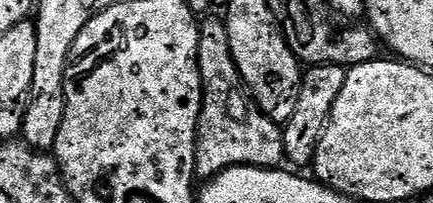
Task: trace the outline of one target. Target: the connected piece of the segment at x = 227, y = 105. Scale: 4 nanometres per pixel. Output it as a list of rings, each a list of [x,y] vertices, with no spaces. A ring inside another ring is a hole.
[[[207,18],[200,23],[197,42],[197,66],[203,83],[203,109],[199,115],[199,125],[195,135],[195,174],[200,181],[206,182],[224,172],[227,168],[250,166],[279,170],[285,164],[285,146],[282,127],[267,117],[254,100],[251,99],[243,80],[239,77],[233,62],[233,50],[229,50],[229,30],[222,19]]]

